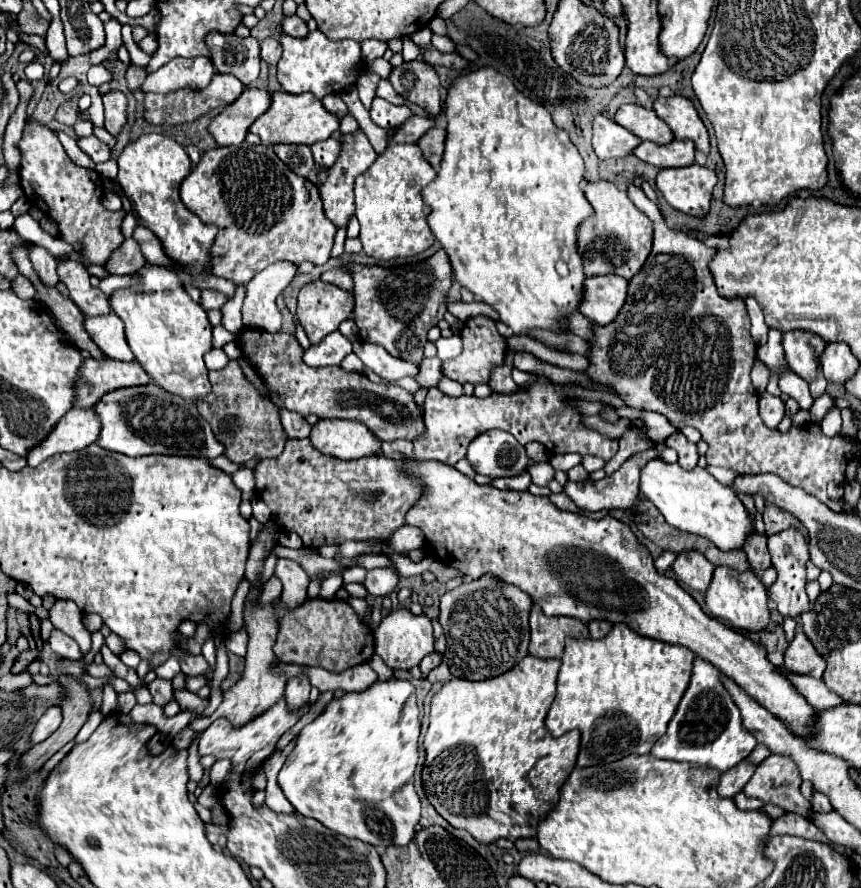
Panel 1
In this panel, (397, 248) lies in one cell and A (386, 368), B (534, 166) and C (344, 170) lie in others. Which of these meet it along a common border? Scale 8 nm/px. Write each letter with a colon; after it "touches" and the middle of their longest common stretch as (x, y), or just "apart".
A: apart
B: touches (429, 206)
C: touches (355, 180)

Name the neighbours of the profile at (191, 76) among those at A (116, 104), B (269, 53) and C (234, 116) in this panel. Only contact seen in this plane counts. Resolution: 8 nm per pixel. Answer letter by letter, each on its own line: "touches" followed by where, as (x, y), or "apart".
A: apart
B: apart
C: apart

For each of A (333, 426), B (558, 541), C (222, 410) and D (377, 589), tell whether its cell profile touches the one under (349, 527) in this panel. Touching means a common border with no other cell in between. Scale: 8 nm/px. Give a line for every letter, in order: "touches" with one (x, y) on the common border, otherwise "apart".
A: touches (338, 457)
B: touches (422, 484)
C: touches (279, 454)
D: apart

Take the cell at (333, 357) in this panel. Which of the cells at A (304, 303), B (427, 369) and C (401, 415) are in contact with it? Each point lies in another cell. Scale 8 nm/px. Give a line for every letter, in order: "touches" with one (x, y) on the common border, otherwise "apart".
A: touches (324, 337)
B: apart
C: touches (315, 366)

